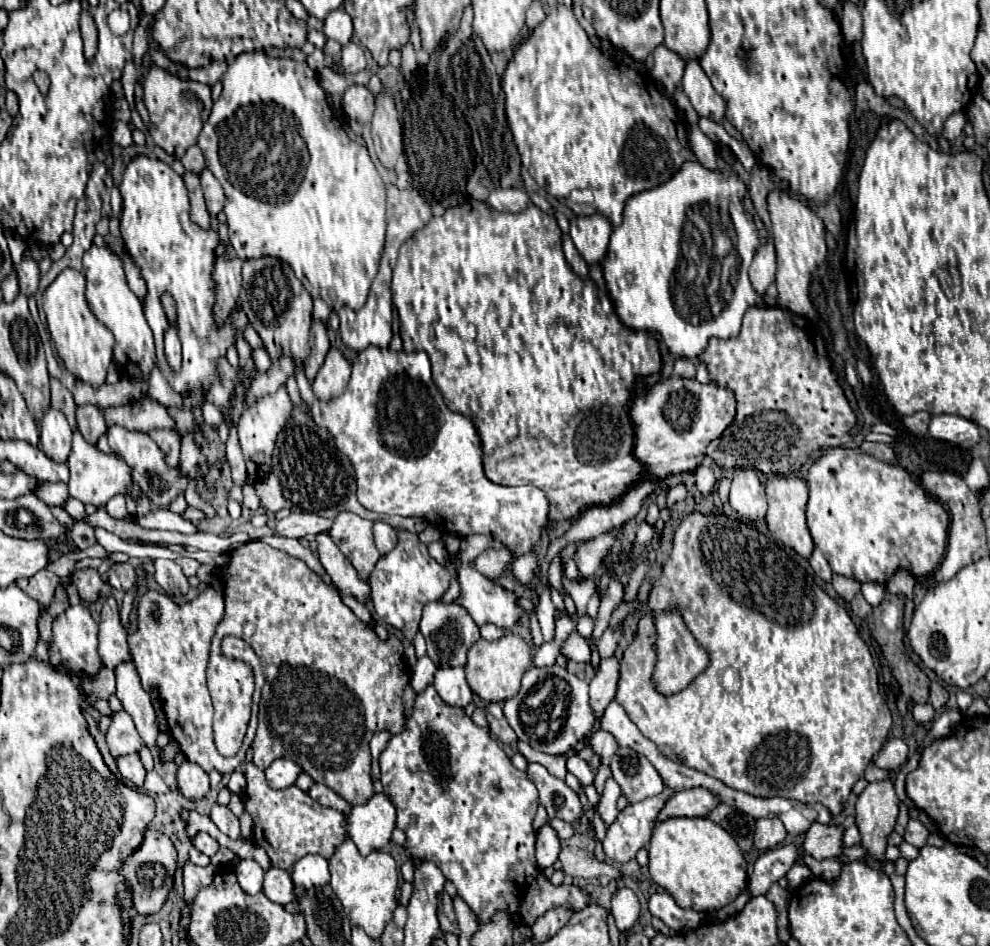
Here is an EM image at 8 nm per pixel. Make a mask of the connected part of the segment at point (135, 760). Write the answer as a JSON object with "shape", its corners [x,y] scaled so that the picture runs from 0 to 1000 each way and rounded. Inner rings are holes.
{"shape":[[[128,797],[128,799],[122,799],[118,801],[118,810],[120,810],[120,816],[126,825],[130,825],[132,829],[136,829],[138,833],[144,831],[144,825],[146,825],[146,812],[140,803],[140,797]]]}

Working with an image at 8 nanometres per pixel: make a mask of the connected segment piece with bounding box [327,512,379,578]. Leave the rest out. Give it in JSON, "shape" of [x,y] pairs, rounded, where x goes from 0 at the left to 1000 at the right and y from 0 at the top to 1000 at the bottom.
{"shape":[[[357,541],[340,543],[330,564],[353,590],[363,609],[371,611],[383,590],[383,581],[379,579],[377,573],[377,552],[367,550]]]}

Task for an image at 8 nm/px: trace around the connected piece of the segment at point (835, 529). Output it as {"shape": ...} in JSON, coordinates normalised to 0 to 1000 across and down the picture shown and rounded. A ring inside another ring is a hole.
{"shape":[[[839,474],[817,495],[815,556],[843,607],[894,617],[904,603],[938,609],[957,575],[955,537],[926,514],[914,495],[894,490],[870,476]]]}

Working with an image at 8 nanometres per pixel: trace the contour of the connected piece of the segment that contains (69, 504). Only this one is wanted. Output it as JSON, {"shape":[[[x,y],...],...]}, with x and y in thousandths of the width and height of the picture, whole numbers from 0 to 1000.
{"shape":[[[70,526],[68,531],[66,531],[66,539],[74,545],[74,548],[86,548],[88,543],[86,543],[86,535],[80,531],[80,529],[76,529],[76,526]]]}

